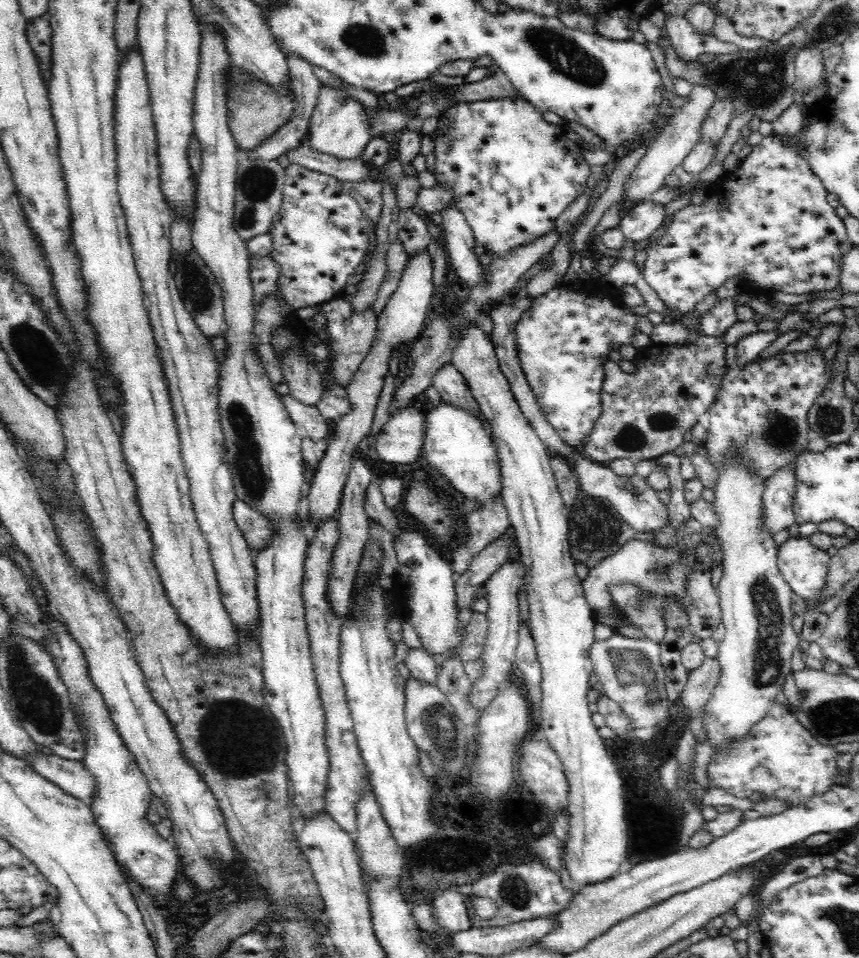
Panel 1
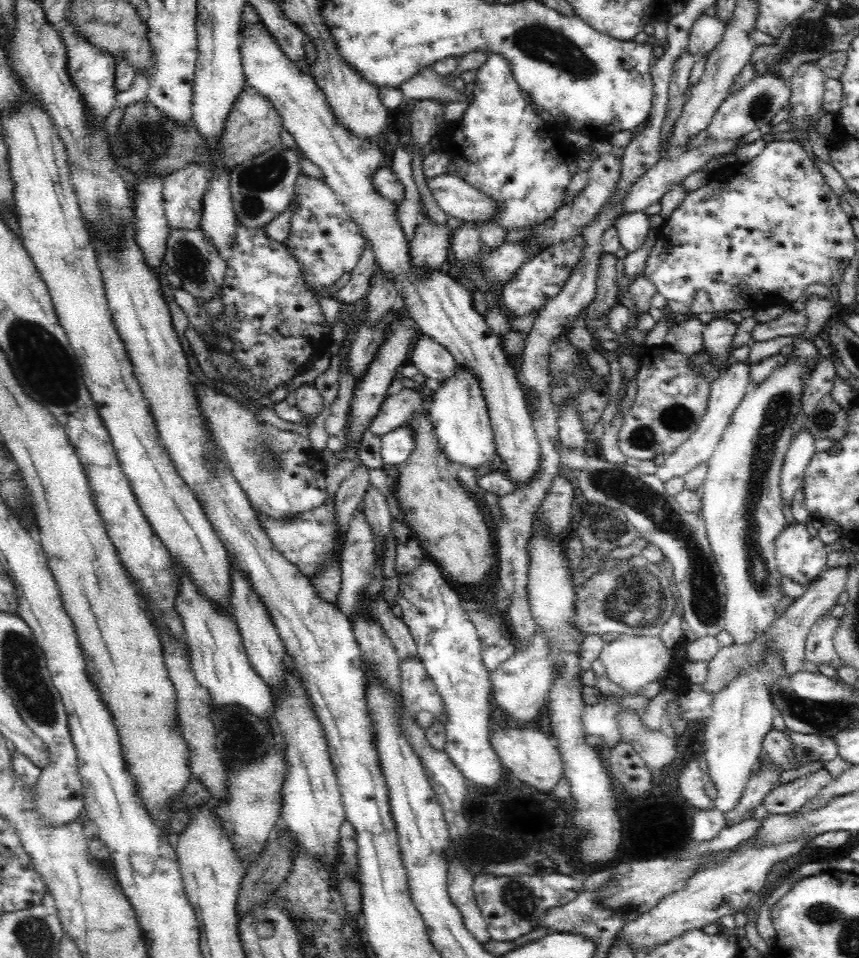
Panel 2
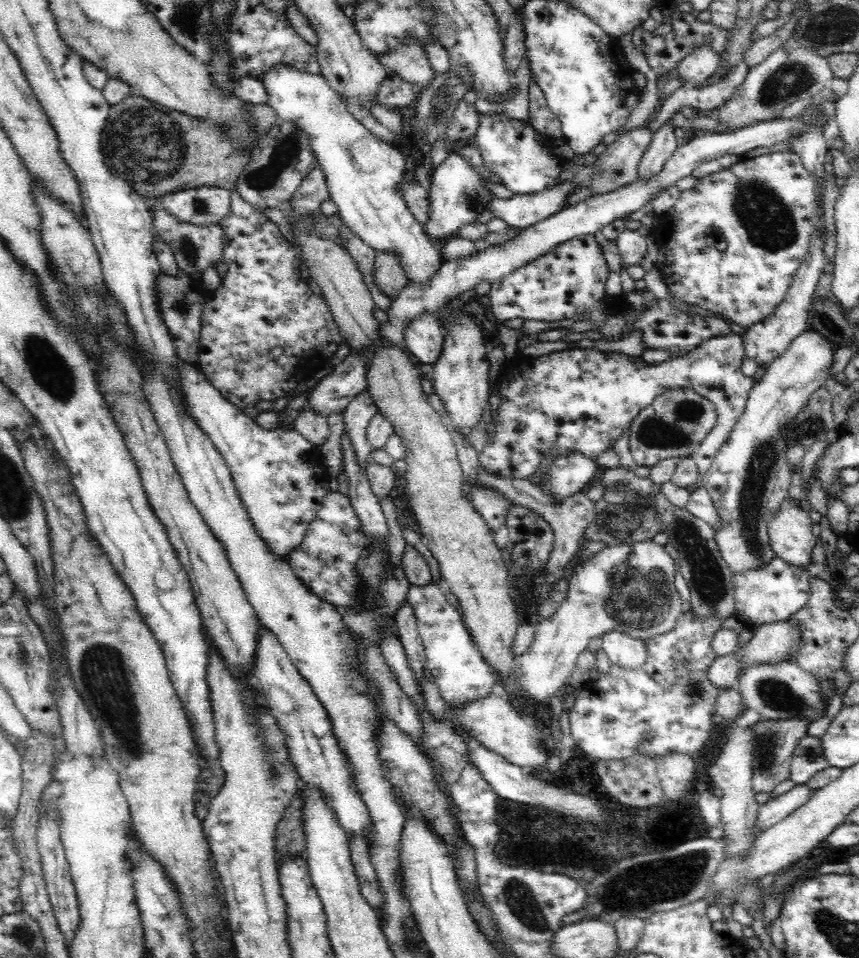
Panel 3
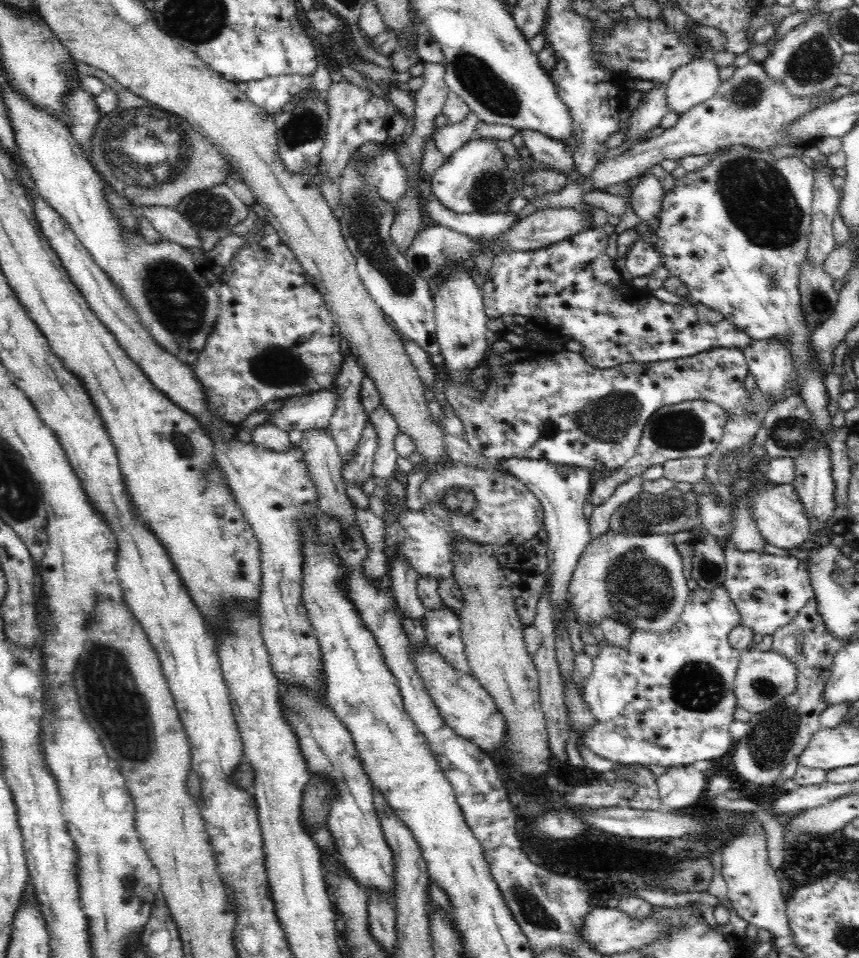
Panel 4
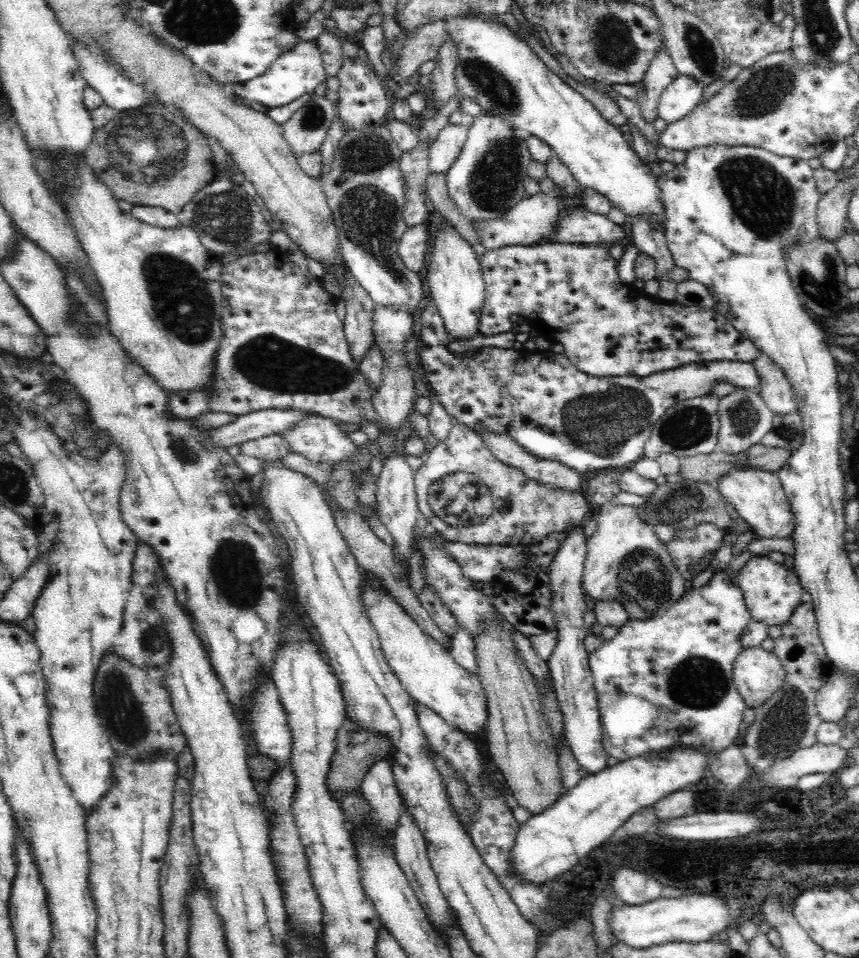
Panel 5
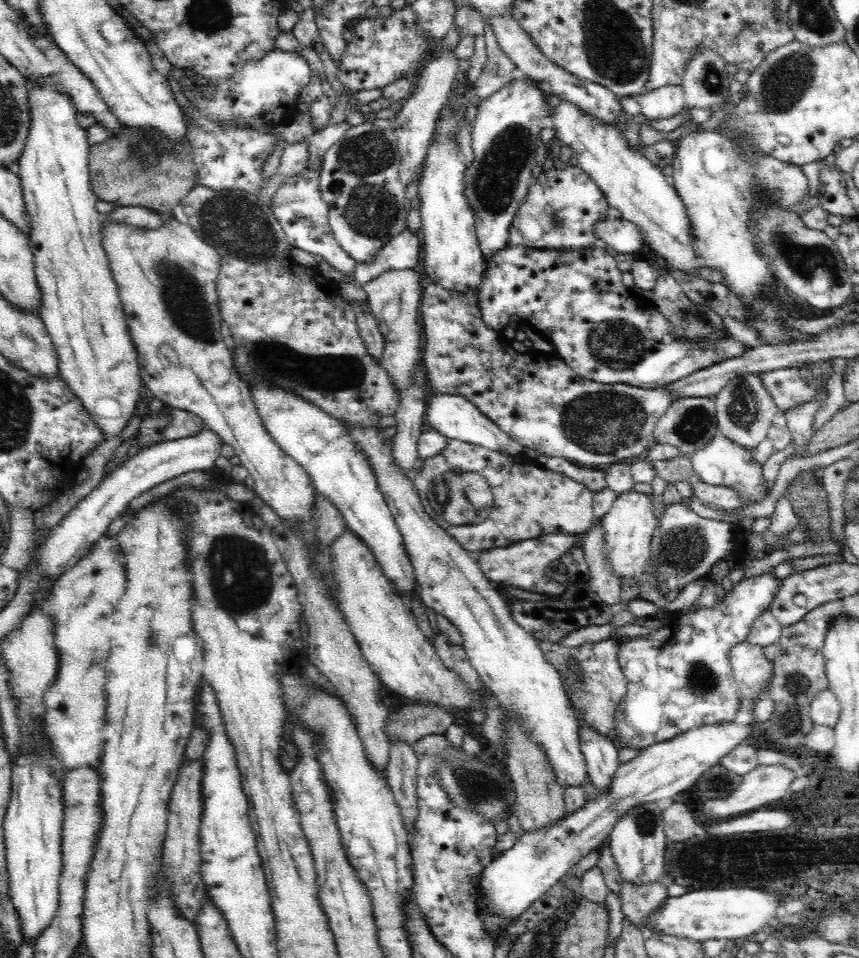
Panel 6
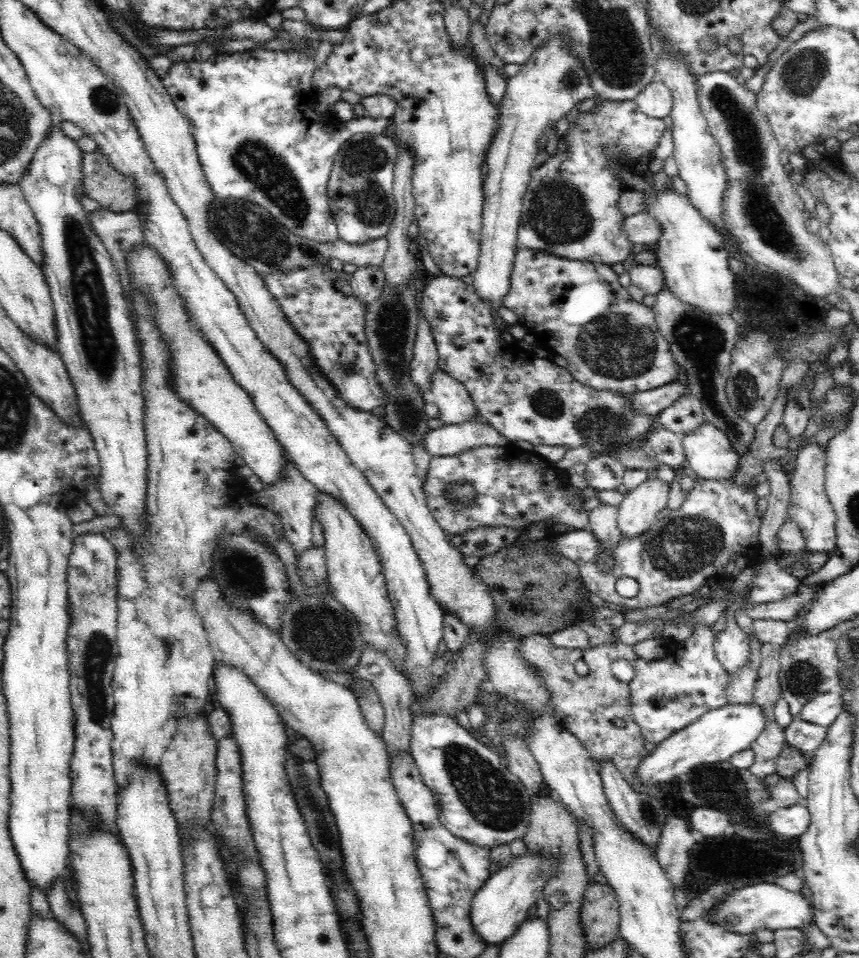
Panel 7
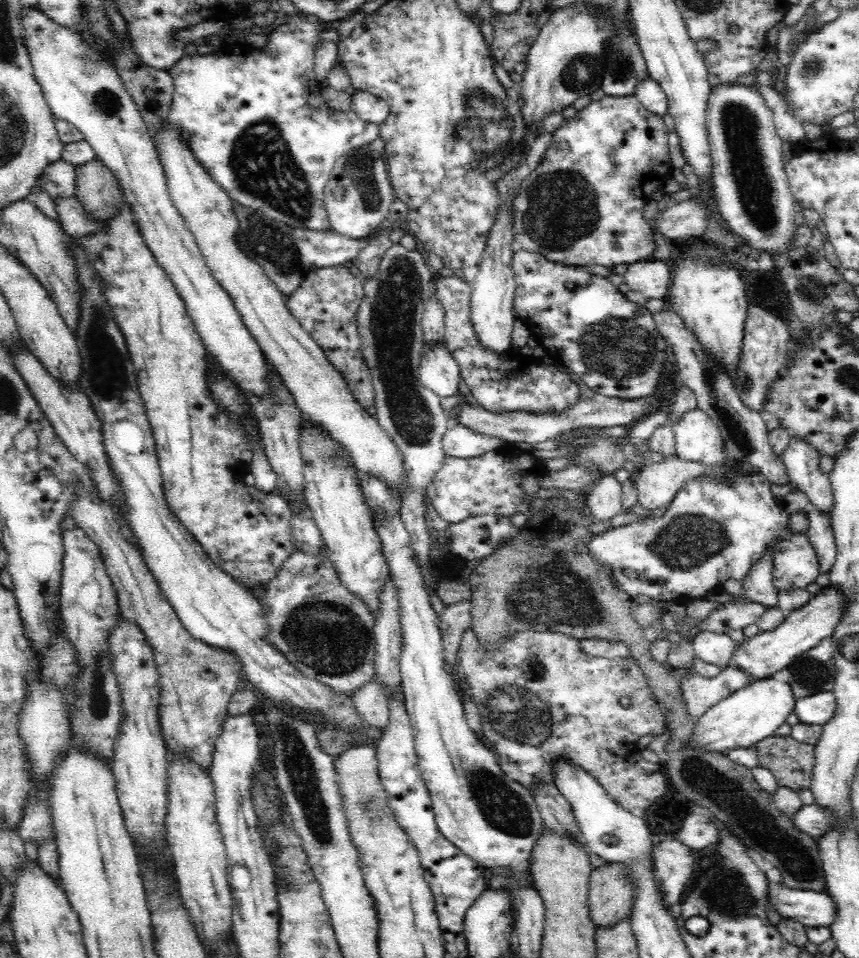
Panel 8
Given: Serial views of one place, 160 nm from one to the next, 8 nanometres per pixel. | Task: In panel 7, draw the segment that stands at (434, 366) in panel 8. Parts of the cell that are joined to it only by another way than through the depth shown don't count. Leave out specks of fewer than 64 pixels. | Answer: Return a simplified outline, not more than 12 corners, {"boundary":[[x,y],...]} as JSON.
{"boundary":[[440,370],[429,397],[442,426],[482,419],[462,383]]}

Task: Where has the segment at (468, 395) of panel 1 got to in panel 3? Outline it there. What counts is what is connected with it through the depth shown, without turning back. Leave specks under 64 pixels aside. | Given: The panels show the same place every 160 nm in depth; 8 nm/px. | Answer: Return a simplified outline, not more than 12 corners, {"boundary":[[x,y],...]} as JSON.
{"boundary":[[432,313],[404,327],[404,346],[419,364],[434,366],[444,332]]}

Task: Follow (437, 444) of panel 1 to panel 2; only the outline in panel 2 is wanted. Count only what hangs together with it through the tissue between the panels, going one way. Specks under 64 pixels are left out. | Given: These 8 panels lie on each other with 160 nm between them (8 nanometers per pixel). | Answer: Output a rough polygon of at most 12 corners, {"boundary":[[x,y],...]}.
{"boundary":[[458,368],[433,392],[428,419],[467,480],[496,454],[486,401]]}

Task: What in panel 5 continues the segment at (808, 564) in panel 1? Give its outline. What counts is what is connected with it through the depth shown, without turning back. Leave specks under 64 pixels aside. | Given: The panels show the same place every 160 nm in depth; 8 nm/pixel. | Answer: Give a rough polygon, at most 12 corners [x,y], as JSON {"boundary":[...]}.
{"boundary":[[736,467],[715,485],[758,538],[791,538],[777,472]]}

